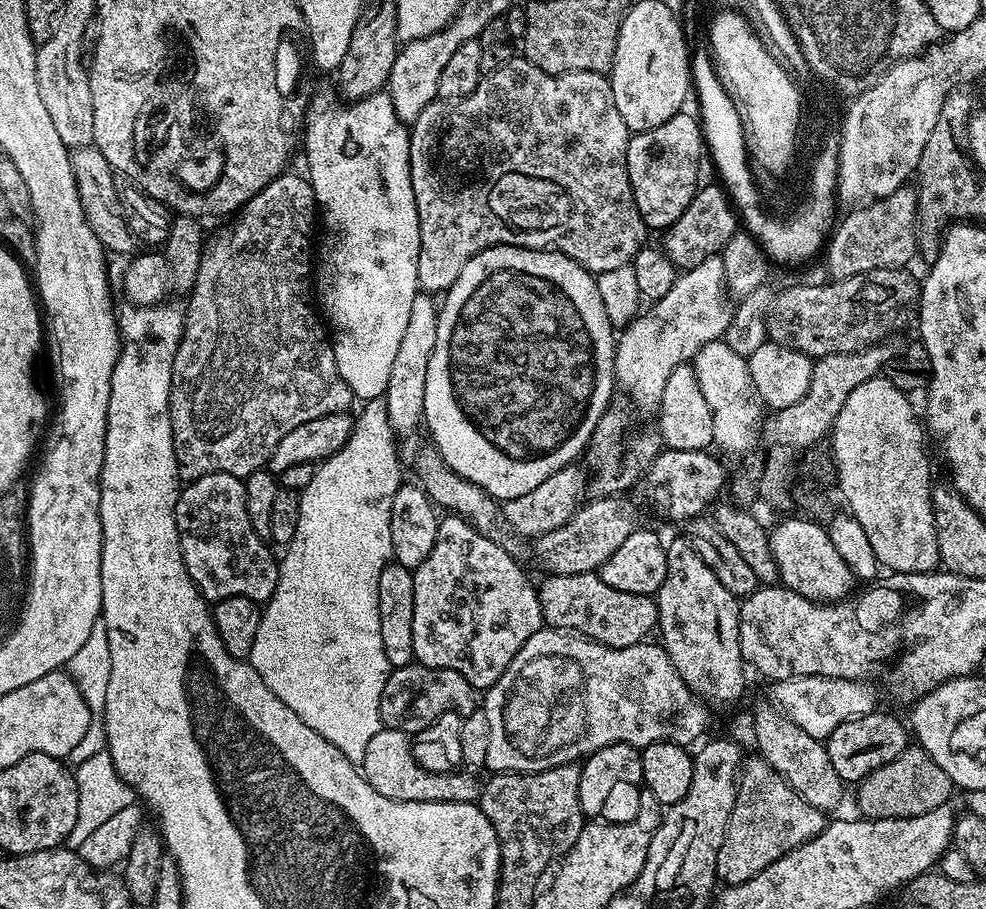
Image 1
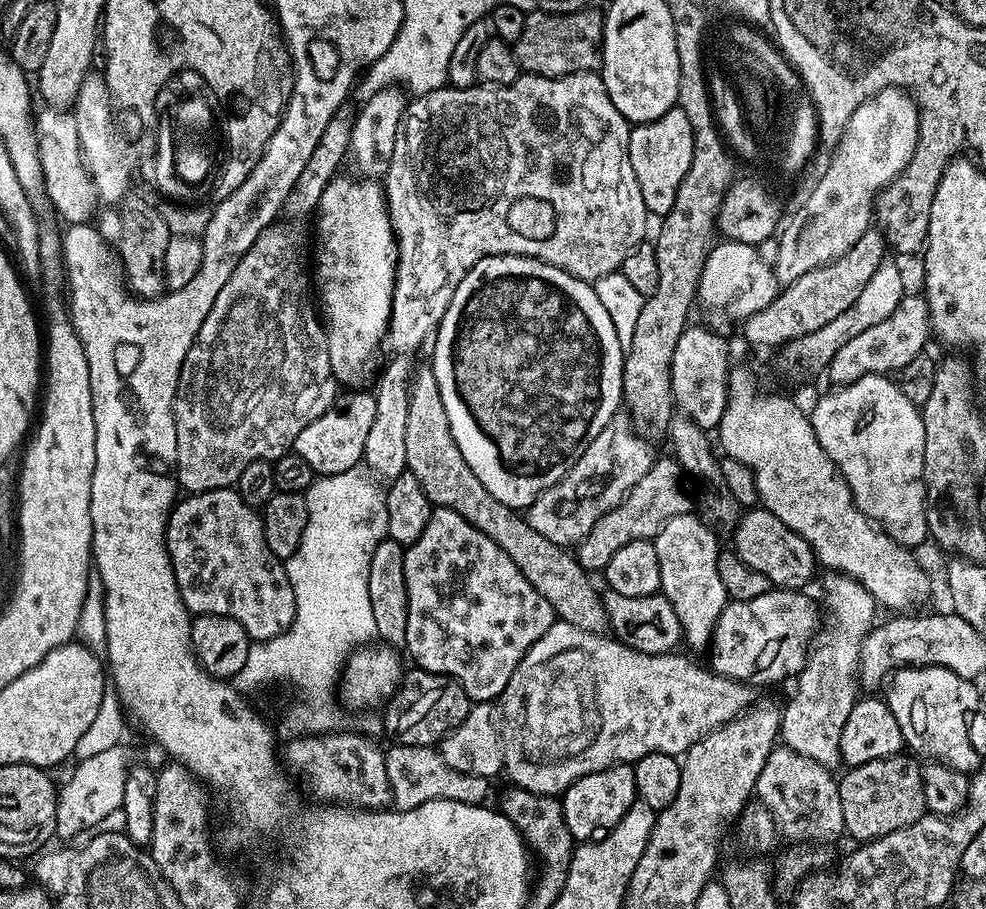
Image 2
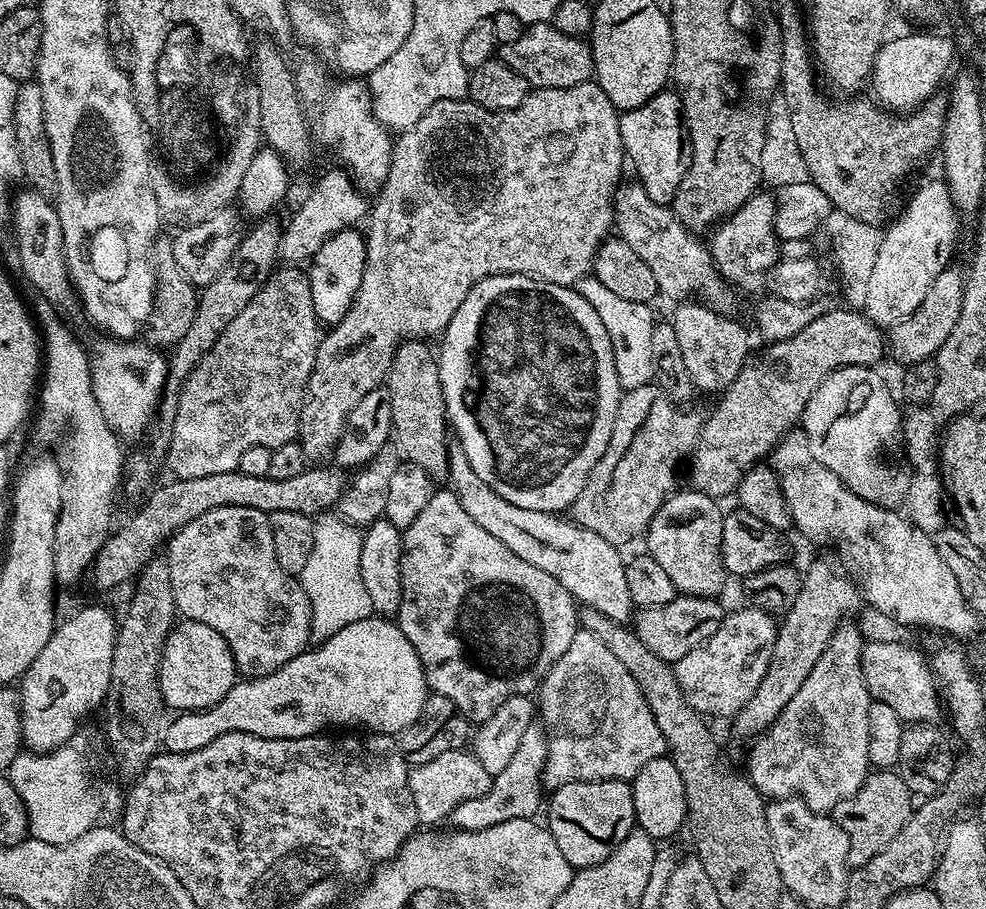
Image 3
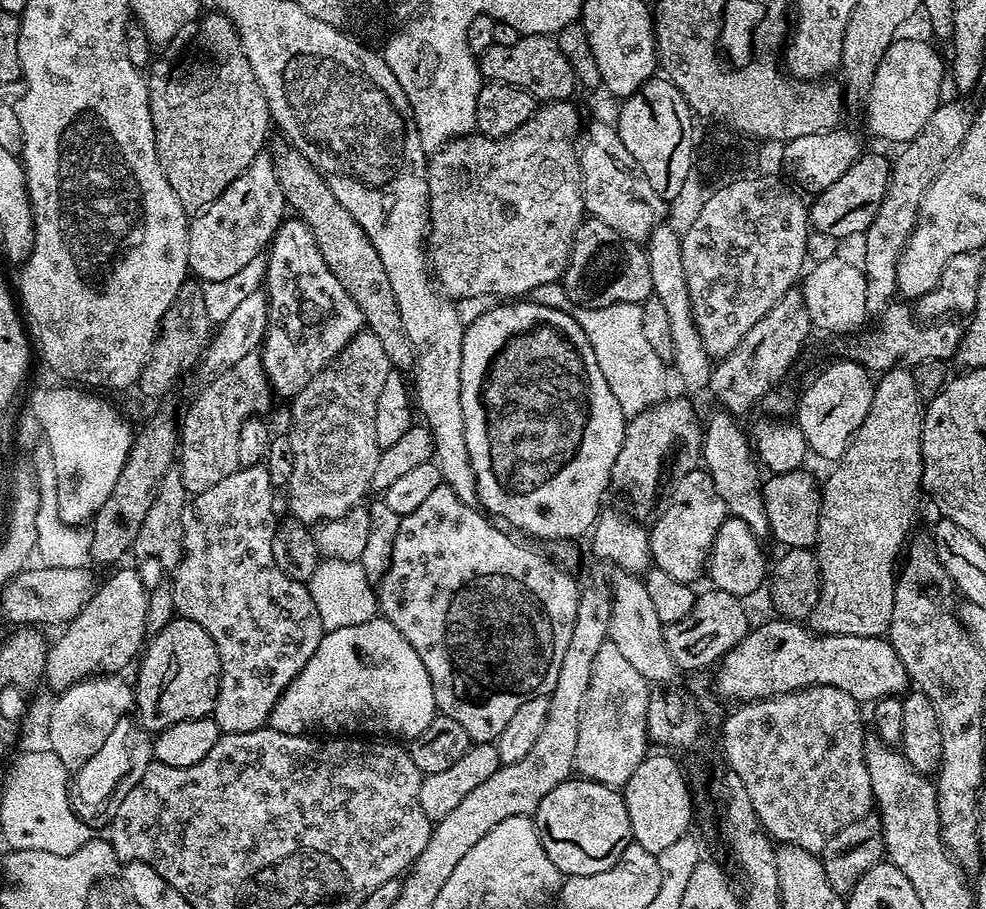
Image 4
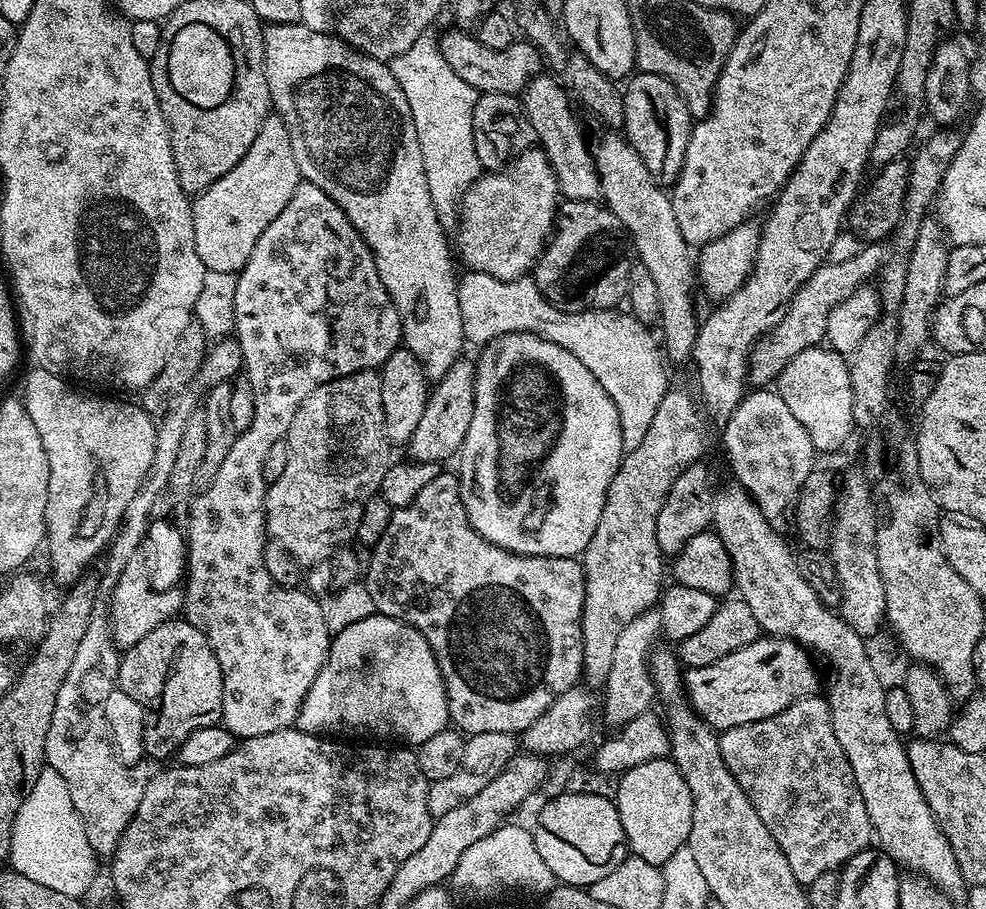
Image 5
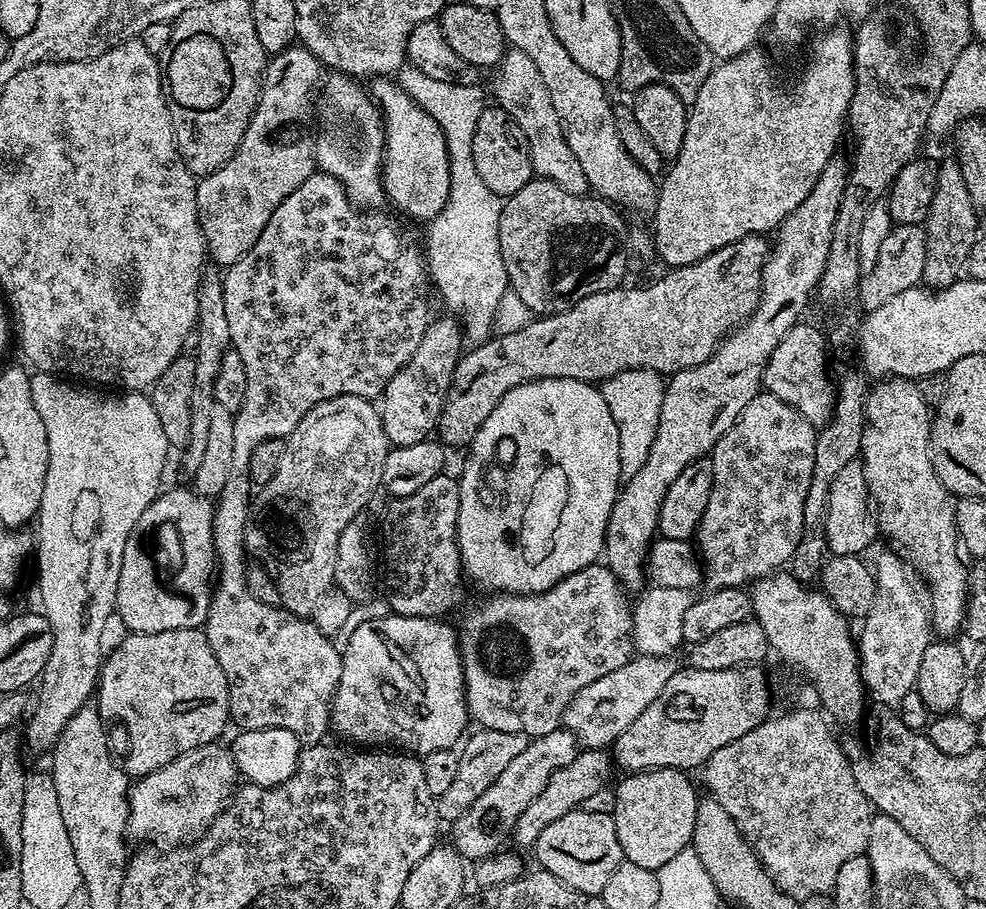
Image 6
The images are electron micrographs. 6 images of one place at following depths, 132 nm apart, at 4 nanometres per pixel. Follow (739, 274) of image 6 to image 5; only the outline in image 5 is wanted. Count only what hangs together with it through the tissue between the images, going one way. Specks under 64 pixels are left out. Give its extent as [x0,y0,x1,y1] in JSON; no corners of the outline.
[406,358,476,465]

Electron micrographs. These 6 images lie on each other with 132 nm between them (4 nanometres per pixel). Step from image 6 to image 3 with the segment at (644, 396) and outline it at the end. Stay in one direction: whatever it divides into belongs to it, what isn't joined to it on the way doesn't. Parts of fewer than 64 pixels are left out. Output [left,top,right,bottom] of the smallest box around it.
[574,274,656,390]

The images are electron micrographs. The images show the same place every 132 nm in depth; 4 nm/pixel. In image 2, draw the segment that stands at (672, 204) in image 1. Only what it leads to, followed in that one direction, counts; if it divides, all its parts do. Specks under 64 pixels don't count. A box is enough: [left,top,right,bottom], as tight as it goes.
[628,107,694,218]

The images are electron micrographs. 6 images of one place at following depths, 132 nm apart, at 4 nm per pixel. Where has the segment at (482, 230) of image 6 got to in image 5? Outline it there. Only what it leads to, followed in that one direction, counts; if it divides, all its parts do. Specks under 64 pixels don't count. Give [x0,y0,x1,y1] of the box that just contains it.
[390,34,482,229]

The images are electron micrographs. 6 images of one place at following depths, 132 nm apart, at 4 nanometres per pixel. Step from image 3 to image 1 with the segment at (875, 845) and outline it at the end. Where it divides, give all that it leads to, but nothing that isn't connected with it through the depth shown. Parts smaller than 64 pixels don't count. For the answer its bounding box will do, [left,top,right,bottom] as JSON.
[856,746,953,820]

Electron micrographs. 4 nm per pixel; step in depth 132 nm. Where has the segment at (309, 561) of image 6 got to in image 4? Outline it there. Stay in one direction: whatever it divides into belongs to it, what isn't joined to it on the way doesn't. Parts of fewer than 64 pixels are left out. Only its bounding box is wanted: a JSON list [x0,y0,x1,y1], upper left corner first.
[286,330,394,526]

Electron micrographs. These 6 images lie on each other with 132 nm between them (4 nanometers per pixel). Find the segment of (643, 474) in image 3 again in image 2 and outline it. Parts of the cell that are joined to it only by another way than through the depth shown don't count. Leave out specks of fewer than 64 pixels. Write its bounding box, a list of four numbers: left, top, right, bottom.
[526,414,654,546]

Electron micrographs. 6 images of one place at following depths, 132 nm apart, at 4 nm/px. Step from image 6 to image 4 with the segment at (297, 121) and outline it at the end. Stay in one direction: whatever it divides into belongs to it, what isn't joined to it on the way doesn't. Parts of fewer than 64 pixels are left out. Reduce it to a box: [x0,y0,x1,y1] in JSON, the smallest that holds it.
[188,154,286,284]

